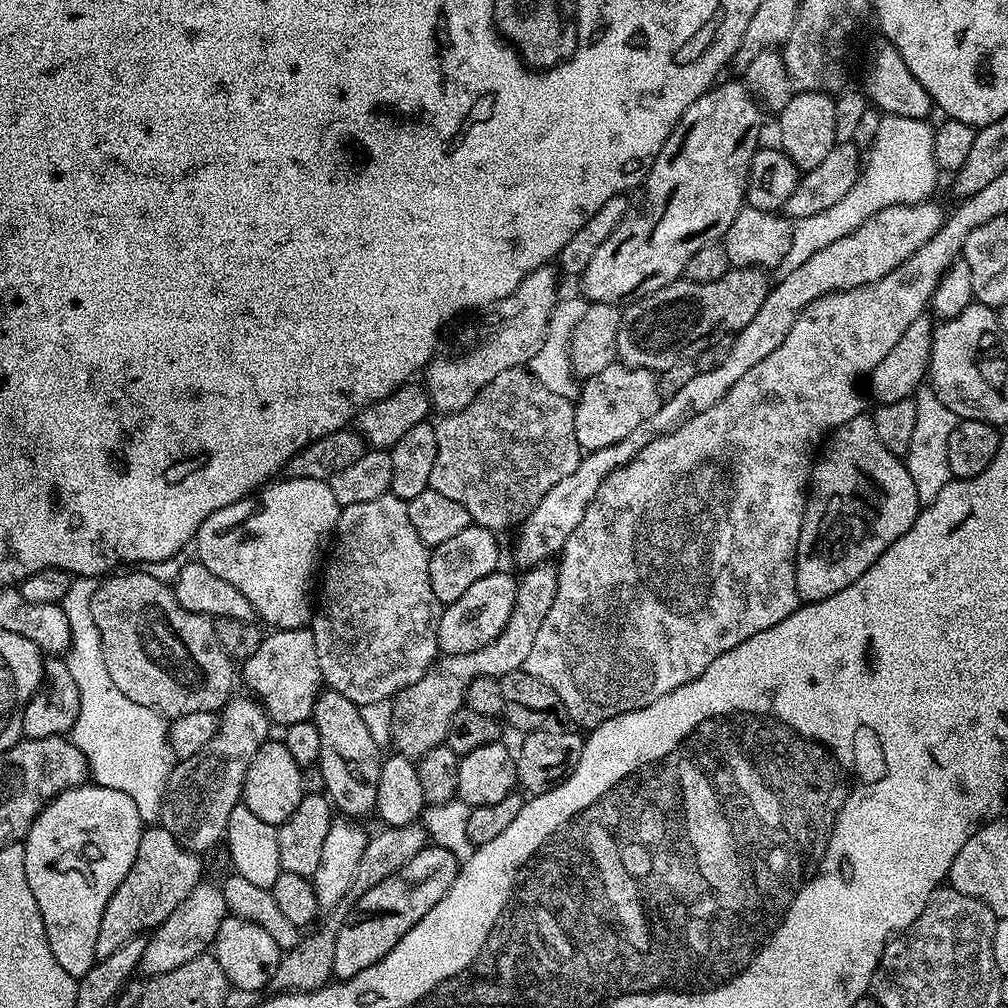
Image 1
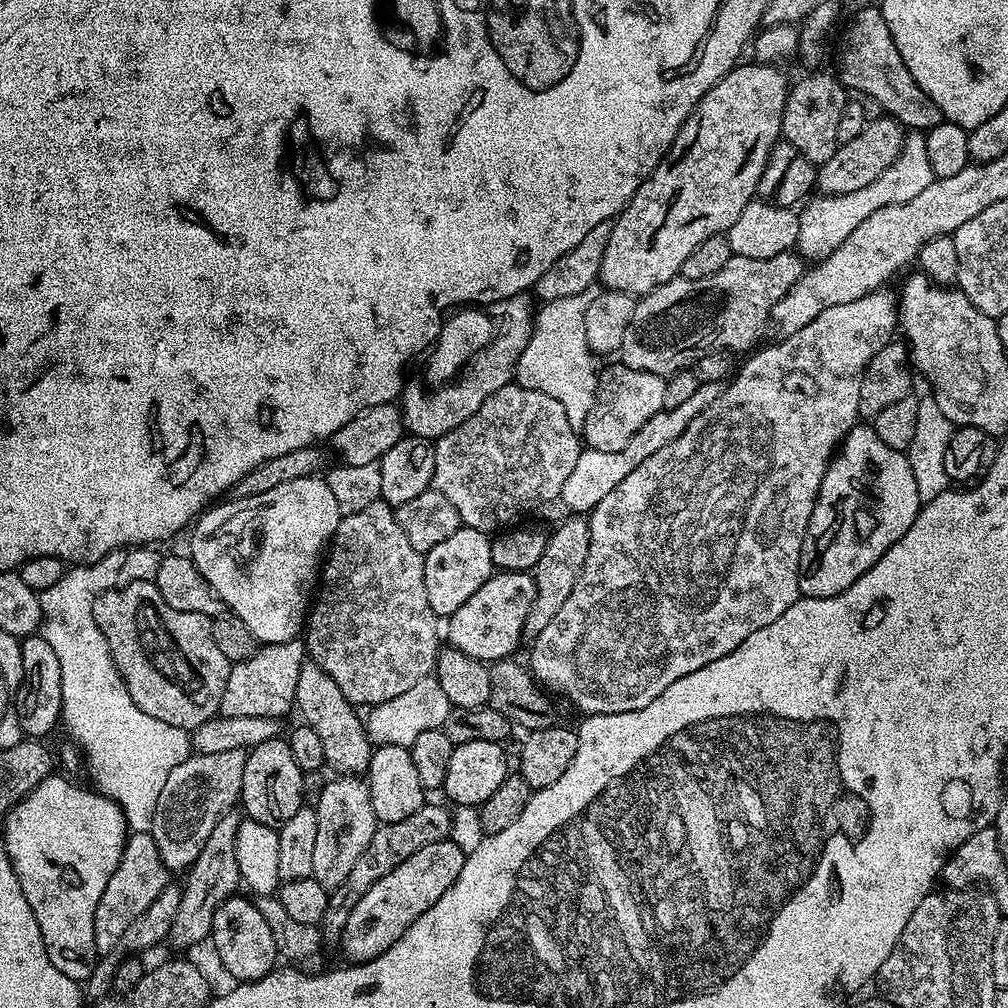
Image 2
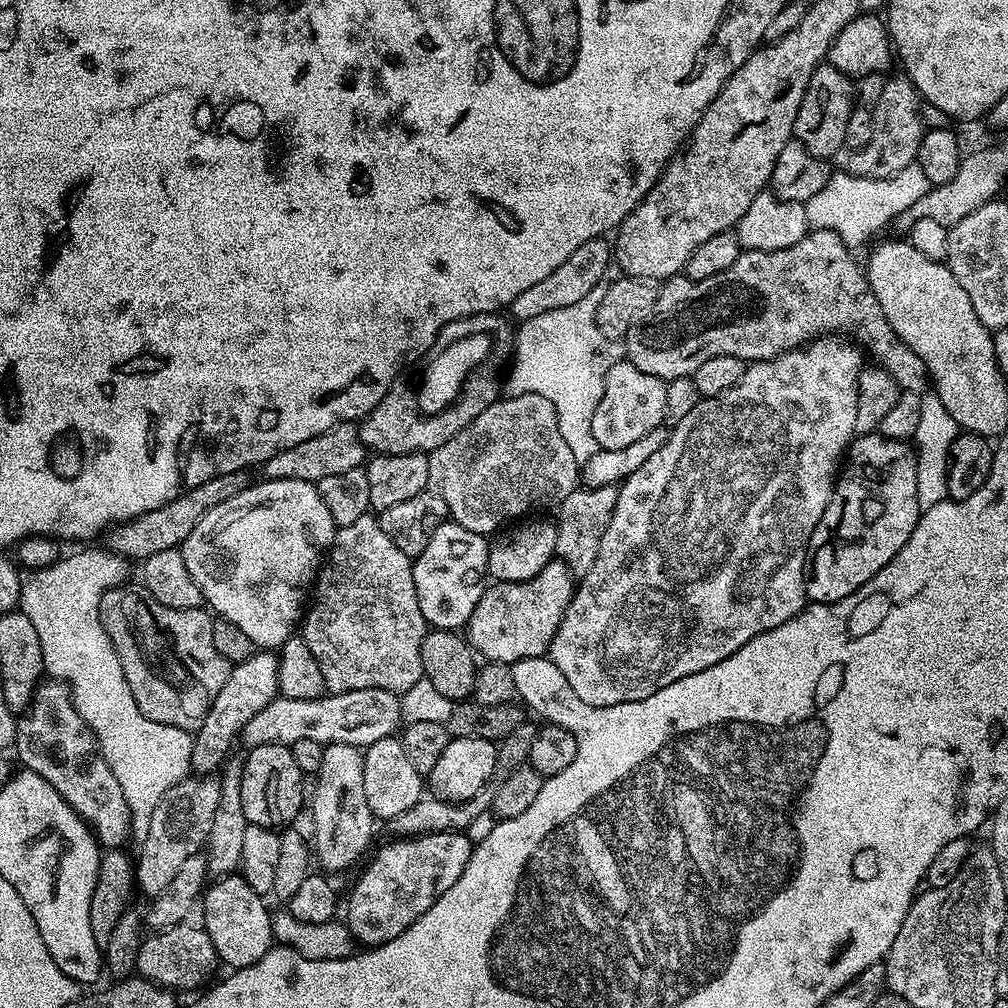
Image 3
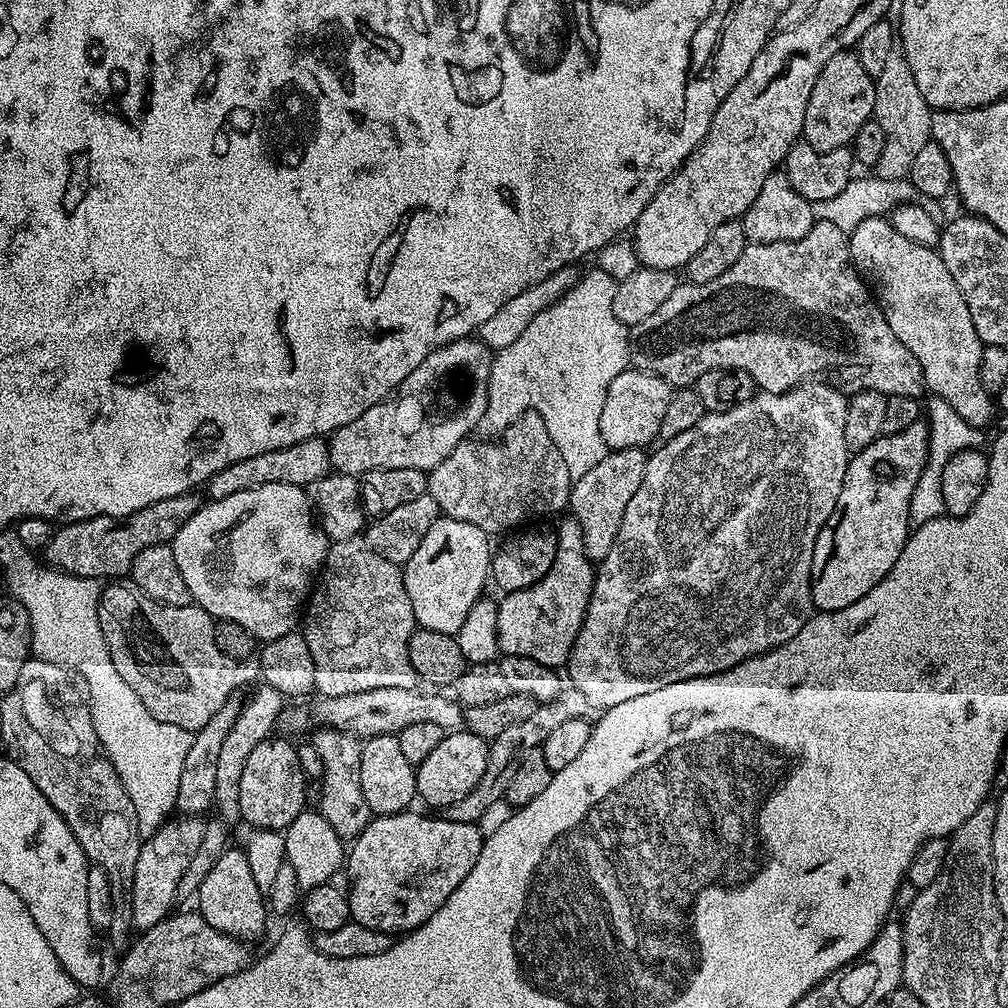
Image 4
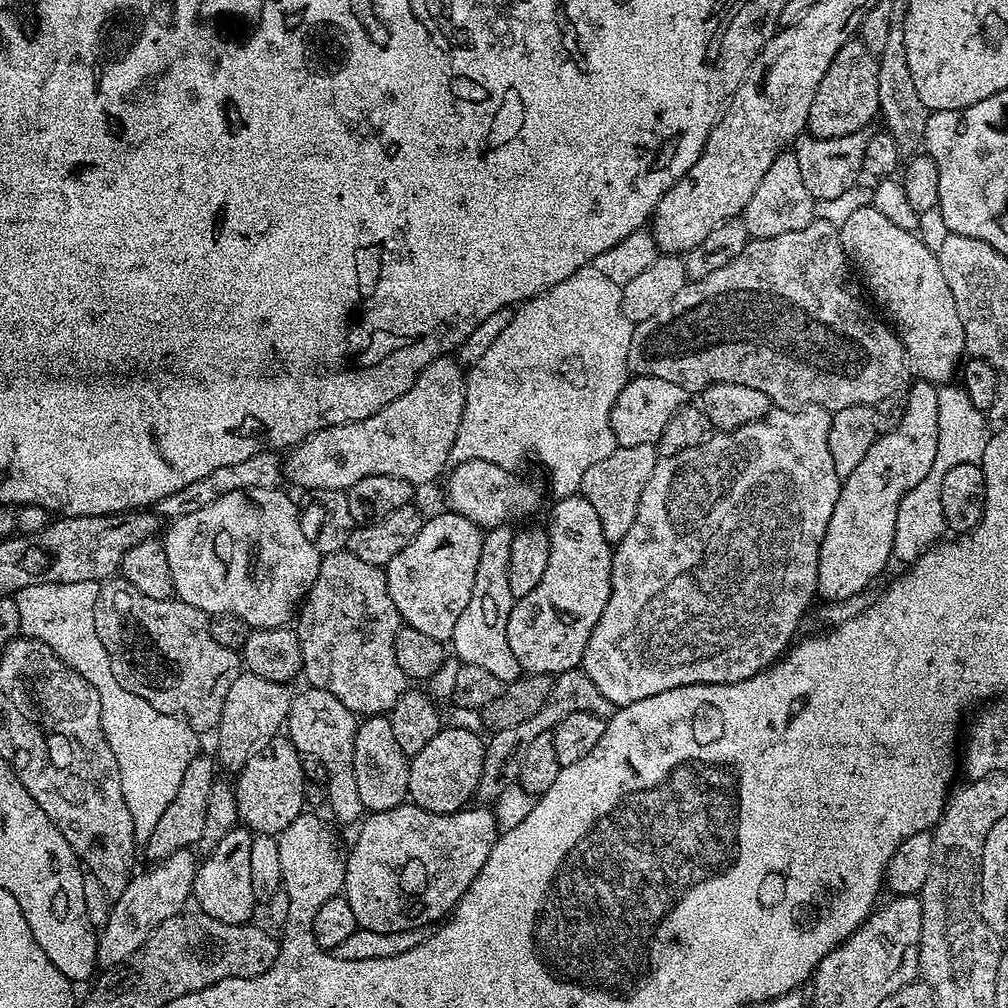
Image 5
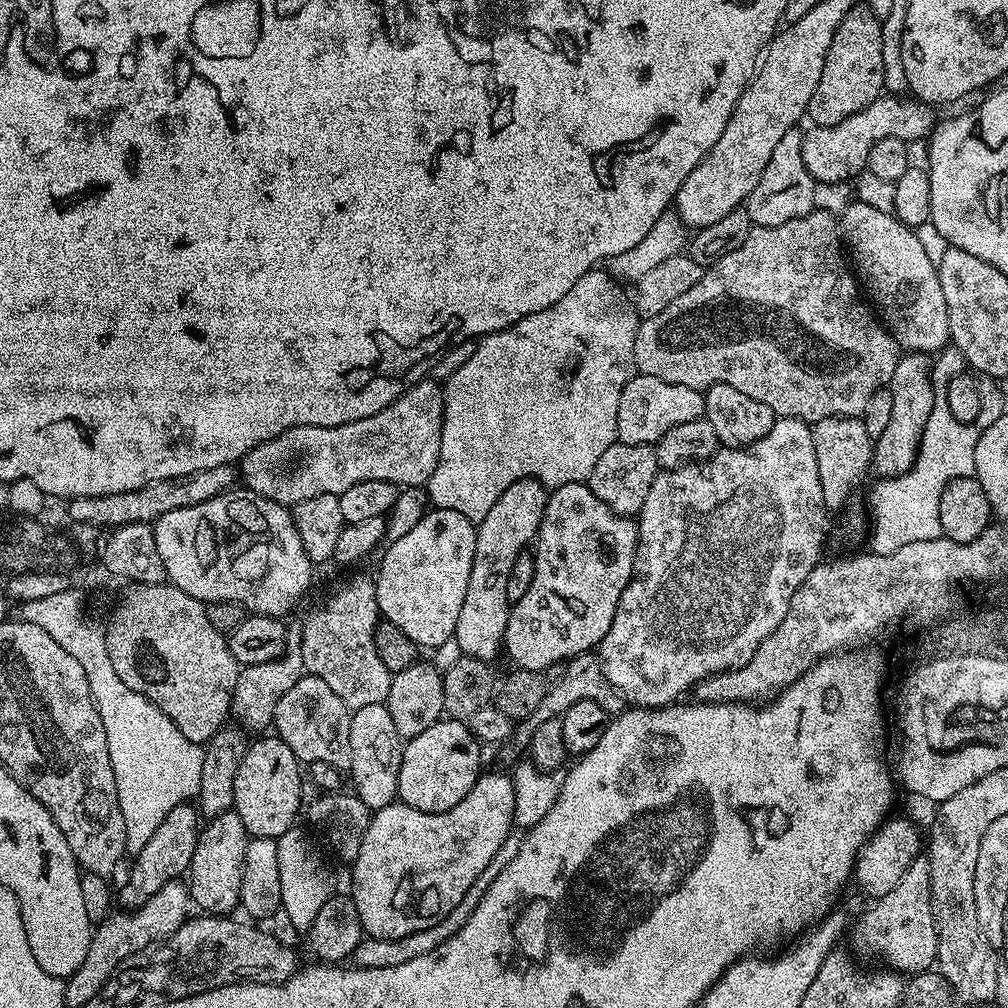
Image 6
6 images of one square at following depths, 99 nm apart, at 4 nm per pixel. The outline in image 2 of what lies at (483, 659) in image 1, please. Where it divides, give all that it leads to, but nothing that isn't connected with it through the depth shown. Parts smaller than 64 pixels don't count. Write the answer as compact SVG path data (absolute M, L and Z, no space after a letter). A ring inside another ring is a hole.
M568 518L556 529L551 529L546 550L542 558L538 558L534 571L531 573L536 583L536 601L524 623L524 636L534 638L542 630L546 630L546 622L558 614L558 610L570 598L570 590L574 590L574 582L586 562L586 554L590 548L590 530L587 519Z

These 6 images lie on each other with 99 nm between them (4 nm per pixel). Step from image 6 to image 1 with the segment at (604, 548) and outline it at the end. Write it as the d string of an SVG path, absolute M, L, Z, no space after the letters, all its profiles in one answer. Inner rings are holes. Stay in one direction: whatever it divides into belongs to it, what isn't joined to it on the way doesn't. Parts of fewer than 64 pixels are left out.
M497 570L491 572L486 578L478 578L462 598L458 598L453 604L447 605L441 611L438 622L438 642L440 652L445 656L457 656L458 654L470 654L474 650L482 650L502 630L506 630L506 624L510 622L510 614L514 610L516 601L516 586L518 580L508 572Z

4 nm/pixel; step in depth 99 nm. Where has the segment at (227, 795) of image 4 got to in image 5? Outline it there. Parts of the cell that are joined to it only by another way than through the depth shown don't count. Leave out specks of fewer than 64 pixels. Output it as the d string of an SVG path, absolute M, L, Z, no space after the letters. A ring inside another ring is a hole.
M247 670L241 671L240 676L234 678L234 683L226 694L226 702L222 702L222 714L214 729L214 756L223 771L225 768L232 772L228 774L238 774L242 766L246 766L252 753L285 727L294 695L292 687L291 683L279 684L270 682L270 678L258 678L258 674Z

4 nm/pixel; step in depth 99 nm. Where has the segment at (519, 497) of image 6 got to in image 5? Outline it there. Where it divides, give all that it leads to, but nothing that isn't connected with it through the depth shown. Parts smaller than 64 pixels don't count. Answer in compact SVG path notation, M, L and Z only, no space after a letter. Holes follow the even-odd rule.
M508 526L490 528L483 533L482 554L478 554L478 574L474 574L474 590L470 594L470 602L466 602L466 610L462 610L458 623L454 625L450 641L451 651L452 648L456 651L460 664L482 666L501 682L518 680L522 675L518 658L514 658L514 650L510 650L506 638L506 622L514 603L508 577L512 534L513 529Z

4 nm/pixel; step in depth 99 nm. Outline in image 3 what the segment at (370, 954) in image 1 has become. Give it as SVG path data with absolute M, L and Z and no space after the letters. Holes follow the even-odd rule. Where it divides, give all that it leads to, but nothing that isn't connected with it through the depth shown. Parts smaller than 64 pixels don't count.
M439 832L389 841L371 853L372 861L365 866L348 896L346 923L353 937L364 946L390 942L418 922L462 878L462 870L466 870L474 847L464 832Z

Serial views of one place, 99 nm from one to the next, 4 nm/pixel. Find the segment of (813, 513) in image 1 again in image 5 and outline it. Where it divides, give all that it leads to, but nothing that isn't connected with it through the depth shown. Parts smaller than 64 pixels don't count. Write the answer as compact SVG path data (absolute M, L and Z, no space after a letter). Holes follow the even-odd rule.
M917 379L909 387L904 402L902 422L894 426L894 430L877 435L875 442L866 450L866 458L858 462L856 469L849 476L843 477L838 502L834 506L834 514L830 514L830 522L826 526L826 534L822 538L822 546L818 554L818 578L816 591L819 599L848 600L859 592L864 592L884 572L888 560L893 559L894 522L898 518L898 506L902 498L926 474L930 474L930 466L934 466L934 454L938 454L938 394L937 385L929 380Z

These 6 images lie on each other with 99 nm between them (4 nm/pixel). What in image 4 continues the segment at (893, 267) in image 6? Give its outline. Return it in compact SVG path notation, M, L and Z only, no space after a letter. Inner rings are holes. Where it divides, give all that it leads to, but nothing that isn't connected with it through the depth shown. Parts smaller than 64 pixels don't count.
M875 216L866 218L866 222L858 222L856 229L848 236L848 253L856 271L864 277L865 284L874 293L874 299L884 312L886 322L890 322L890 330L894 330L898 342L902 342L902 346L906 346L906 350L910 350L910 354L918 358L927 391L950 402L950 406L954 406L954 410L962 418L966 418L966 422L983 429L984 424L991 422L992 408L994 410L993 393L982 386L980 377L984 344L975 333L966 299L955 285L950 271L946 270L946 263L939 251L935 247L928 248L902 238L902 234L894 230L891 219Z

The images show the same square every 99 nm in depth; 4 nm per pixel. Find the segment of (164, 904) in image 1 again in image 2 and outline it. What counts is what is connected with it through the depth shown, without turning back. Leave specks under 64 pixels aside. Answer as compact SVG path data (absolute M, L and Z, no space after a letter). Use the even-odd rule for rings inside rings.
M132 832L124 842L122 858L114 874L110 874L110 882L106 882L106 890L102 890L102 898L98 898L98 910L94 910L94 946L97 953L114 950L134 918L150 907L150 902L162 894L169 882L170 873L158 854L151 832Z

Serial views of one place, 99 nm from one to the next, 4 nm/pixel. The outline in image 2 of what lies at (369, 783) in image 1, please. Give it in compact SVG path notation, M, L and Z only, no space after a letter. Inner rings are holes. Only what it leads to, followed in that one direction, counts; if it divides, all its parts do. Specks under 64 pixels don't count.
M306 662L298 674L298 690L295 707L300 708L303 723L308 724L322 738L326 750L326 765L336 774L367 773L374 745L368 740L365 721L356 717L357 709L348 701L346 694L338 690L338 682L322 670L322 666Z

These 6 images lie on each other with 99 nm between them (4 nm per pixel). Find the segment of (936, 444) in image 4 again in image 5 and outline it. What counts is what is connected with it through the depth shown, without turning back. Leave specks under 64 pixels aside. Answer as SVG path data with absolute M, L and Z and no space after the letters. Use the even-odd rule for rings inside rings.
M956 382L941 384L937 387L936 393L938 394L938 454L934 454L934 466L930 466L930 474L926 474L926 478L922 478L922 482L918 482L914 490L907 492L898 506L892 547L893 557L897 561L900 559L904 560L903 562L911 562L918 559L925 549L937 543L945 535L942 478L946 478L946 473L953 466L980 464L990 435L988 416L979 412L970 402L963 386Z

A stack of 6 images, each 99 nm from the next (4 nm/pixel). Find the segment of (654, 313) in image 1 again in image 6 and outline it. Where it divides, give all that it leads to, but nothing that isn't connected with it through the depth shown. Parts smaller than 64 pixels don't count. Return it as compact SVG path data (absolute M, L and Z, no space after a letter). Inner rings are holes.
M814 210L802 218L794 218L794 222L784 222L782 226L753 227L746 242L742 242L738 250L726 254L726 258L705 268L702 278L698 278L698 282L694 282L694 286L690 286L686 294L674 298L674 302L670 302L666 310L641 319L634 338L634 368L639 375L662 378L662 382L670 382L674 386L690 386L701 390L713 388L716 384L734 386L734 390L742 390L742 394L755 398L758 402L766 402L766 406L770 406L770 410L774 410L777 417L809 422L831 416L863 414L872 395L891 385L894 366L898 366L901 355L902 349L892 333L881 323L877 313L862 299L857 277L846 259L846 248L842 243L842 233L837 217L831 212L819 210Z

